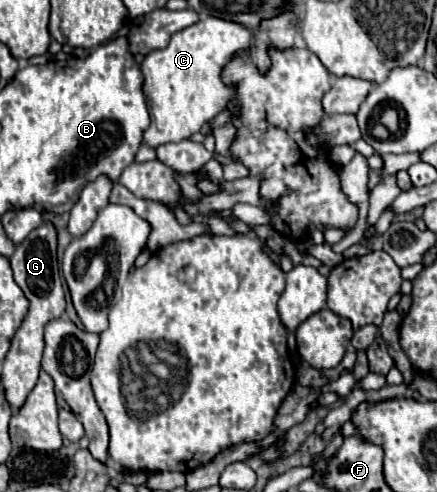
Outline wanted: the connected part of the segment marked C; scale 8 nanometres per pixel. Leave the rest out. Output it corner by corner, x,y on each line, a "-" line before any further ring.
202,17
198,23
194,23
188,29
182,29
170,37
170,43
164,49
156,49
146,55
142,63
144,71
144,93
148,97
150,107
150,127
144,131
144,143
150,147
160,147
164,143
178,143
182,139
188,139
190,135
198,133
204,123
208,123
212,117
216,117
220,111
226,109
228,101
234,97
234,91
226,87
220,79
220,73
224,65
234,57
234,53
242,49
250,49
250,31
238,23
216,19
216,17

